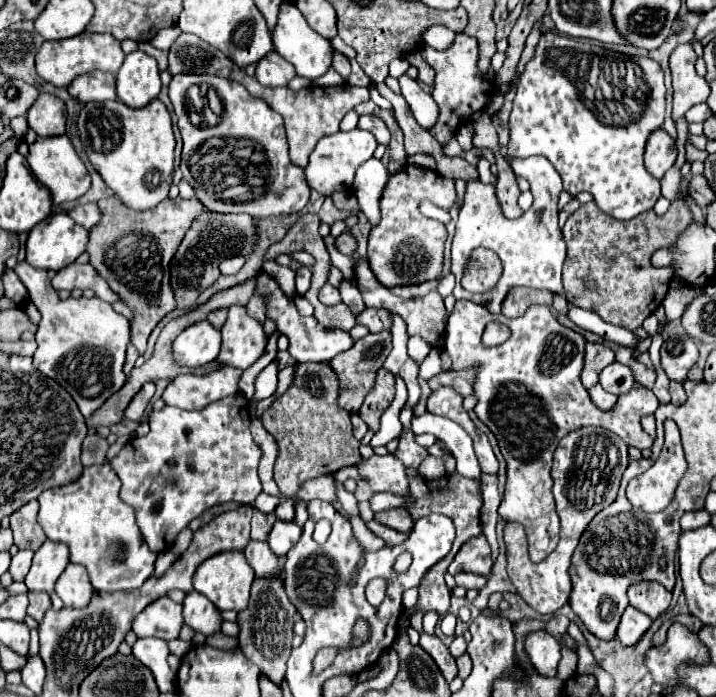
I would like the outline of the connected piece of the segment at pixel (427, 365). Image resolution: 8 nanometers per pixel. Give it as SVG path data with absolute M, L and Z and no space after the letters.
M433 349L430 351L426 359L422 362L419 368L419 377L424 380L429 380L434 375L442 371L441 366L441 351Z

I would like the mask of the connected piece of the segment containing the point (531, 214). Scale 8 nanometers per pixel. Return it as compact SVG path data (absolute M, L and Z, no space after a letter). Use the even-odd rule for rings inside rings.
M544 157L510 159L510 164L517 177L523 177L529 182L530 191L534 193L532 207L518 219L508 219L501 211L494 187L478 183L478 179L470 179L466 183L462 215L456 223L456 233L452 241L452 273L456 275L456 287L454 287L456 299L470 299L486 307L490 313L500 313L506 293L514 287L532 287L562 293L562 263L566 259L566 245L562 239L562 231L558 227L558 197L562 193L560 175L552 167L552 163L548 163L548 159ZM476 247L492 249L504 265L504 273L498 285L484 295L468 293L460 285L460 279Z

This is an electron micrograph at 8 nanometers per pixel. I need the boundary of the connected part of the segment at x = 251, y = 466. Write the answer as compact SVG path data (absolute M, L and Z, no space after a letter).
M236 393L218 399L200 411L164 407L162 411L150 413L150 433L146 437L130 439L126 447L114 459L110 459L110 465L122 481L122 501L132 505L136 511L136 523L144 535L144 541L152 551L162 553L170 549L176 535L202 511L226 501L252 505L262 493L262 483L256 473L258 461L260 449L250 435L248 399L242 393Z

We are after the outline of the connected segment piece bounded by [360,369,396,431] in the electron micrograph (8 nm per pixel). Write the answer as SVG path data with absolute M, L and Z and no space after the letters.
M386 369L378 371L376 377L376 387L368 393L362 409L360 409L360 417L368 423L368 427L372 431L378 431L378 423L380 423L380 415L390 407L396 389L394 389L394 375Z

